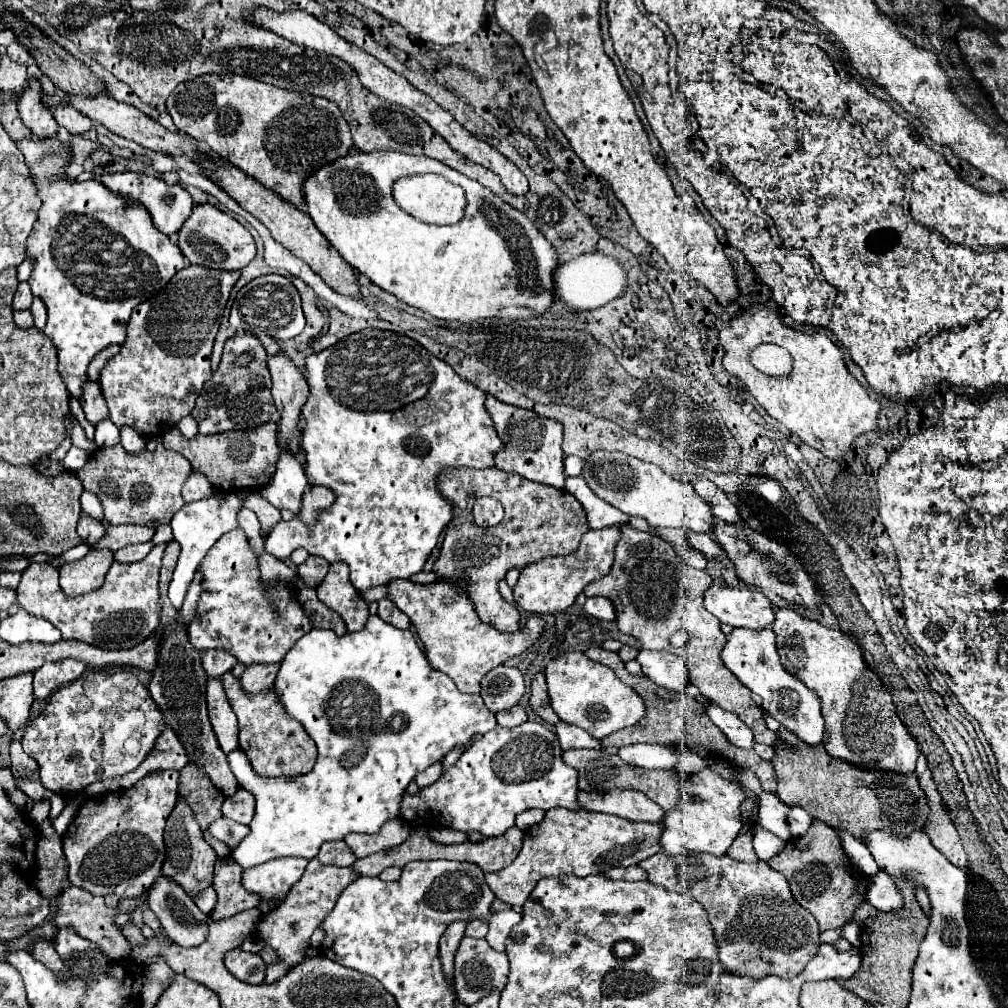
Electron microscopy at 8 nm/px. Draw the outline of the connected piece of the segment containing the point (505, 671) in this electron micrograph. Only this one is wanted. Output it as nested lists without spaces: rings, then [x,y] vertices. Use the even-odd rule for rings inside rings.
[[[500,665],[480,681],[480,697],[492,713],[518,705],[522,695],[524,677],[516,667]]]

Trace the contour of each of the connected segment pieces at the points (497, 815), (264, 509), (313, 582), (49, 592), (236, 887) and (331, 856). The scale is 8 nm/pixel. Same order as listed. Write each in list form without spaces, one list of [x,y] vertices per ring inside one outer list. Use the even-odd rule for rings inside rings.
[[[526,721],[514,729],[508,727],[494,727],[484,737],[476,739],[436,783],[432,783],[426,789],[420,789],[418,795],[406,795],[402,799],[402,807],[399,808],[399,817],[406,821],[416,821],[418,813],[428,813],[432,817],[432,823],[438,827],[450,827],[464,833],[478,831],[486,837],[500,837],[510,827],[514,827],[514,819],[518,813],[526,809],[552,809],[552,807],[564,807],[564,809],[580,809],[576,801],[578,785],[576,785],[578,773],[574,767],[566,765],[562,761],[562,749],[558,743],[556,733],[552,733],[546,725],[538,721]]]
[[[258,491],[250,493],[244,499],[244,505],[258,515],[258,519],[262,523],[262,535],[266,535],[266,531],[270,531],[270,527],[280,521],[280,511],[274,505],[270,505]]]
[[[308,557],[306,563],[298,565],[298,575],[302,575],[302,579],[308,587],[318,587],[322,583],[326,571],[328,571],[328,563],[318,557]]]
[[[154,545],[154,549],[138,563],[118,563],[114,561],[106,573],[102,587],[84,595],[68,597],[58,585],[58,569],[46,563],[32,563],[20,579],[18,585],[18,603],[10,607],[14,613],[18,607],[24,607],[36,617],[50,621],[60,629],[62,639],[76,639],[100,649],[130,649],[148,639],[158,629],[158,567],[162,561],[166,545]]]
[[[218,859],[214,873],[214,889],[216,889],[216,907],[212,911],[212,919],[224,919],[236,915],[246,909],[254,909],[260,905],[258,893],[246,891],[242,887],[242,867],[234,863],[234,859]]]
[[[344,841],[324,843],[318,851],[318,859],[324,865],[338,865],[338,867],[350,867],[356,861],[354,853],[346,847]]]

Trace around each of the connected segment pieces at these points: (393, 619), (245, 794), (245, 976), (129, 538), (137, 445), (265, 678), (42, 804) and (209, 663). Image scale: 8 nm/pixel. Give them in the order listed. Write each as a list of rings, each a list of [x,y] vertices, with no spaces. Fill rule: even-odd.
[[[380,599],[378,601],[378,615],[382,617],[383,621],[394,627],[400,627],[400,629],[410,627],[410,619],[390,599]]]
[[[238,789],[232,797],[226,797],[224,805],[222,805],[222,815],[228,819],[234,819],[242,825],[248,825],[252,819],[254,811],[254,795],[250,795],[250,791],[246,789]]]
[[[234,949],[234,951],[226,953],[224,963],[226,963],[228,971],[240,981],[258,985],[266,977],[266,963],[256,953],[246,953],[246,951]]]
[[[109,525],[106,527],[104,537],[94,545],[94,549],[120,549],[130,543],[144,543],[150,541],[154,535],[152,527],[142,525]]]
[[[122,427],[120,429],[120,437],[122,437],[122,447],[130,453],[130,455],[138,455],[138,453],[142,453],[144,451],[144,445],[146,445],[146,441],[134,431],[134,429],[130,429],[130,427]]]
[[[254,663],[254,665],[248,665],[244,675],[240,677],[242,687],[246,687],[246,691],[264,691],[264,689],[274,685],[278,669],[280,669],[280,663]]]
[[[38,801],[38,803],[34,803],[34,809],[32,809],[32,813],[30,813],[30,819],[32,819],[36,825],[40,825],[42,819],[48,817],[48,811],[50,811],[50,803],[48,803],[48,801]]]
[[[210,649],[202,655],[202,665],[204,665],[204,671],[208,671],[210,677],[220,677],[224,675],[226,671],[232,671],[234,665],[238,663],[238,659],[222,649]]]

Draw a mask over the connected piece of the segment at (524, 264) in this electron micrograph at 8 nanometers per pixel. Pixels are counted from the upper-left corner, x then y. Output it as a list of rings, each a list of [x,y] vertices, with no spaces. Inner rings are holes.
[[[350,151],[346,157],[340,157],[324,167],[320,167],[318,171],[314,171],[302,185],[302,193],[304,193],[304,203],[306,203],[306,213],[310,215],[310,219],[314,221],[314,225],[318,227],[318,231],[330,241],[332,247],[338,249],[338,253],[346,259],[346,263],[350,263],[354,269],[358,269],[364,277],[368,277],[374,285],[378,285],[380,289],[396,295],[400,301],[404,301],[406,305],[410,307],[416,307],[416,309],[422,309],[426,313],[430,313],[432,317],[438,317],[438,319],[448,319],[448,321],[460,321],[460,323],[472,323],[476,319],[482,319],[482,317],[504,317],[504,319],[530,319],[530,317],[536,317],[536,315],[542,315],[544,311],[548,311],[548,307],[552,305],[552,293],[554,293],[554,281],[552,281],[552,273],[558,265],[556,261],[556,251],[550,247],[550,243],[544,239],[542,233],[538,233],[538,229],[530,223],[530,219],[526,219],[526,215],[522,215],[520,211],[516,211],[514,207],[510,207],[508,203],[504,203],[498,195],[494,195],[490,189],[482,187],[478,181],[472,181],[468,179],[466,175],[458,173],[456,169],[448,167],[448,165],[442,165],[440,161],[436,159],[430,159],[430,157],[422,157],[422,155],[408,155],[408,153],[398,153],[398,151],[370,151],[370,153],[364,153],[364,151]],[[414,173],[438,173],[446,179],[450,179],[452,183],[458,183],[464,193],[466,193],[466,199],[468,199],[468,205],[466,205],[466,215],[462,219],[462,223],[456,223],[456,225],[446,225],[446,227],[440,227],[440,225],[428,225],[428,223],[422,223],[410,215],[406,215],[394,201],[392,197],[392,191],[390,187],[394,185],[394,179],[398,177],[406,177],[406,175],[414,175]]]

